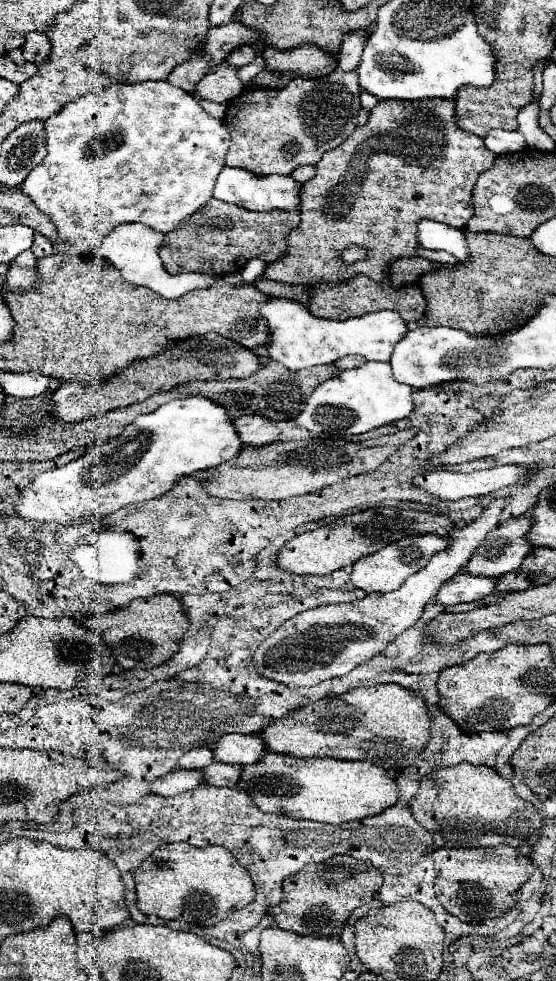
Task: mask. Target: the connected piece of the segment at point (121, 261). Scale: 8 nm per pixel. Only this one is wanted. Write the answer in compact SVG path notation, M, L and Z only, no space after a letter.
M121 224L103 240L103 244L99 246L97 252L103 258L107 258L123 274L125 280L129 280L137 286L147 286L165 298L177 298L191 290L207 289L217 278L223 278L230 284L242 283L240 273L212 277L201 273L182 273L179 276L171 276L167 270L163 270L163 262L159 258L159 246L163 244L163 238L165 238L165 234L153 230L145 224Z

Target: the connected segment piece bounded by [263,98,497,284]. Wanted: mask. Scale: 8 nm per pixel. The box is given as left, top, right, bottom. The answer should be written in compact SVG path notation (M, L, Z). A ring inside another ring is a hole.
M381 100L371 110L367 126L357 126L341 146L329 150L317 164L317 176L303 184L301 224L289 234L287 254L279 262L269 264L263 278L285 284L341 284L357 274L367 274L373 282L383 282L397 258L417 256L417 222L435 220L453 228L465 228L467 220L473 216L471 192L477 176L489 170L495 158L497 156L485 148L477 134L457 126L453 100ZM347 246L365 248L367 258L345 264L341 252Z

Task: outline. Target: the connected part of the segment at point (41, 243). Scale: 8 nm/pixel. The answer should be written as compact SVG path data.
M37 234L33 236L33 246L31 246L31 252L37 256L37 258L43 258L43 256L49 256L53 254L53 242L49 238L45 238L43 234Z

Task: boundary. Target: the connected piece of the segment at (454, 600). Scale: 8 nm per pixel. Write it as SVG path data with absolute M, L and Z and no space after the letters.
M459 572L451 580L447 580L437 592L437 602L451 606L461 602L477 602L489 594L497 592L495 578L479 578L473 574Z

